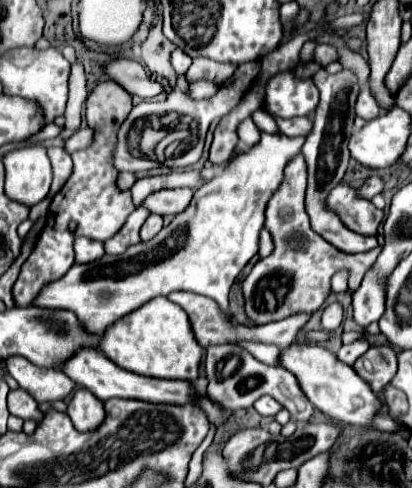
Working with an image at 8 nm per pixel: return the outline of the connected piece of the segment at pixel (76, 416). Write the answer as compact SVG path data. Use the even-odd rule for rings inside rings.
M76 388L68 402L68 416L78 430L94 430L94 426L102 424L104 406L98 398L94 398L94 394L90 394L90 390Z

